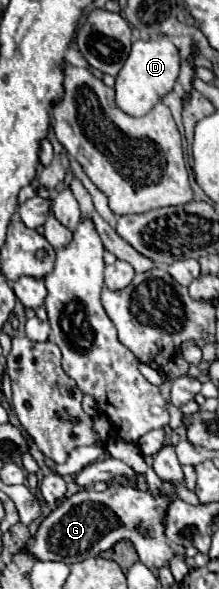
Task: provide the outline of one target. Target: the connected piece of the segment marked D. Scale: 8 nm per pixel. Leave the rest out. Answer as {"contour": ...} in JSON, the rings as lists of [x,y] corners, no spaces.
{"contour":[[[166,37],[154,41],[134,41],[132,51],[116,77],[116,103],[128,115],[140,117],[148,113],[168,91],[172,91],[180,73],[180,53]]]}

